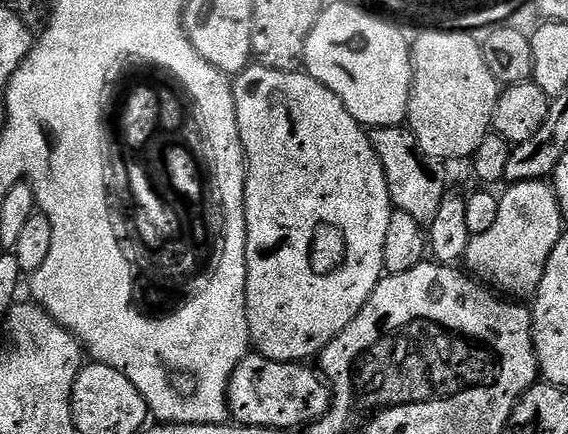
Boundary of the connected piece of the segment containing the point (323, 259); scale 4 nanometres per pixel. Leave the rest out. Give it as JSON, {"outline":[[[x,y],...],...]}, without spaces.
{"outline":[[[250,66],[244,68],[241,72],[236,73],[235,79],[232,81],[233,97],[235,98],[235,114],[239,118],[239,138],[243,138],[243,150],[245,151],[245,169],[247,170],[247,182],[245,183],[245,217],[247,218],[247,322],[249,323],[249,338],[252,347],[256,349],[260,355],[278,360],[279,362],[287,362],[295,364],[298,362],[309,362],[309,359],[320,357],[321,351],[334,340],[339,333],[345,329],[348,324],[355,318],[355,314],[359,314],[359,310],[363,310],[363,306],[367,302],[367,298],[371,298],[371,294],[375,290],[375,286],[381,280],[385,272],[385,263],[383,262],[383,242],[387,239],[387,222],[391,222],[391,214],[394,212],[393,202],[389,199],[389,191],[387,190],[387,178],[383,174],[383,166],[379,162],[379,158],[375,154],[375,150],[369,141],[369,132],[359,123],[356,118],[347,110],[347,106],[343,106],[343,102],[331,90],[327,90],[327,86],[323,86],[314,76],[306,74],[304,71],[299,72],[280,72],[279,70],[271,70],[260,66]]]}

